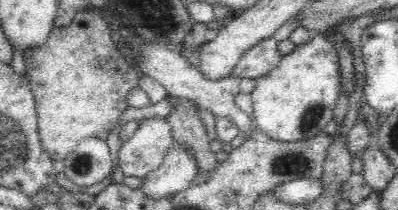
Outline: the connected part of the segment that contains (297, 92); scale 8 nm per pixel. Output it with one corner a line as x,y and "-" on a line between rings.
320,32
313,33
310,41
298,46
290,39
277,44
282,55
280,64
268,74
256,77
256,86
251,93
254,107
252,118
257,129
274,140
284,143
295,142
312,138
333,120
336,103
340,100
340,92
343,91
338,53
333,44
334,42
328,40
328,33

